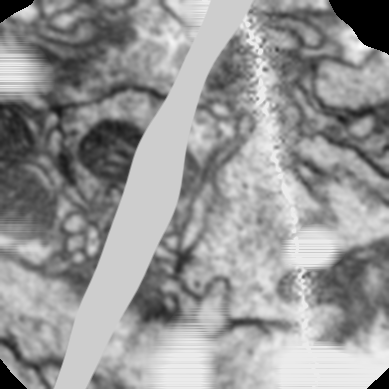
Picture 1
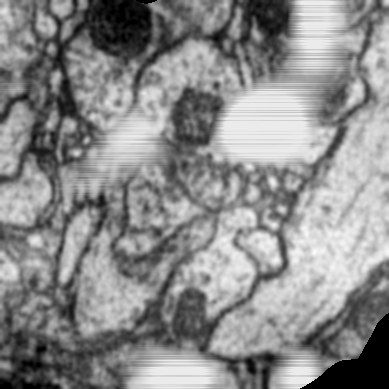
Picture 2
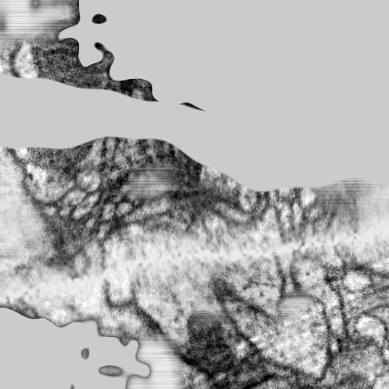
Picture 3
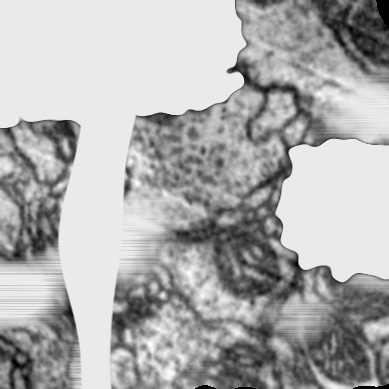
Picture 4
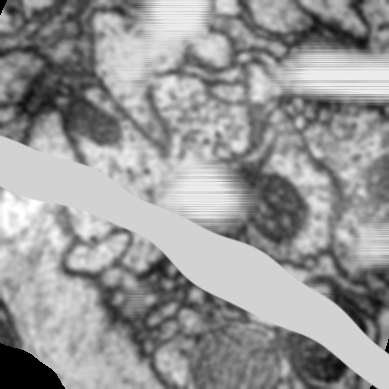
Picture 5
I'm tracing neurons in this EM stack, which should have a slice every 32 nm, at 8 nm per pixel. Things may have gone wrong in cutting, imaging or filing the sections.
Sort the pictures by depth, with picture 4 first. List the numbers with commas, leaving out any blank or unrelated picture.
4, 1, 3, 5, 2

